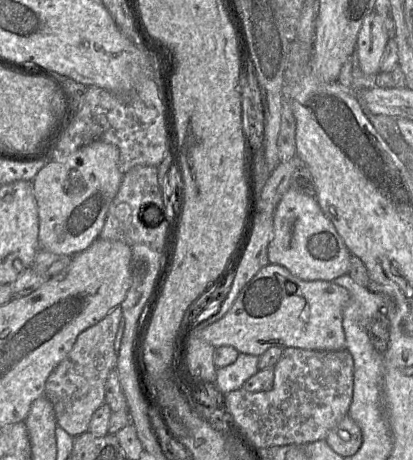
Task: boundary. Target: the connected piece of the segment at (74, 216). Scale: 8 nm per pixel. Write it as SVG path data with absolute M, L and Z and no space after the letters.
M102 141L85 145L67 157L47 160L32 180L38 207L39 250L74 256L99 238L124 175L118 161L118 148Z

